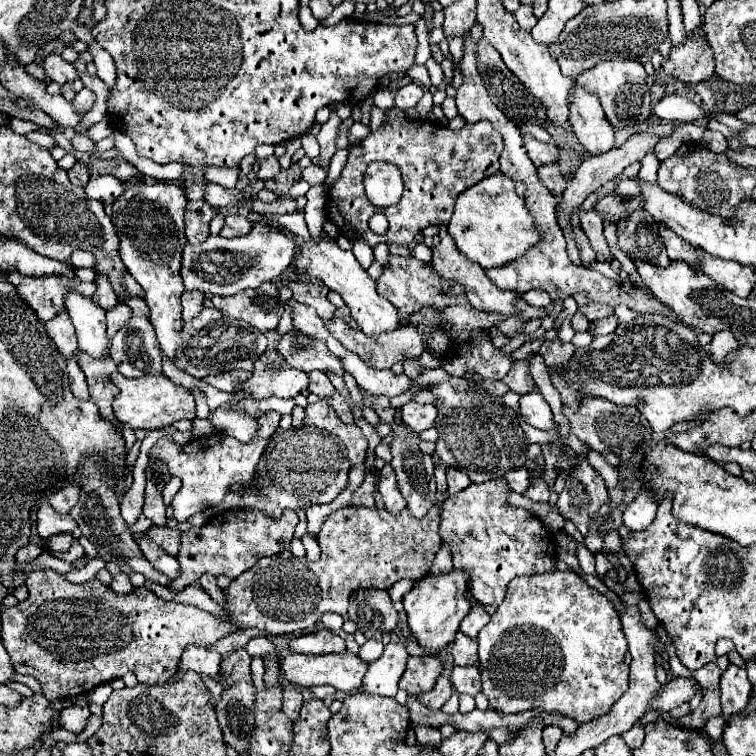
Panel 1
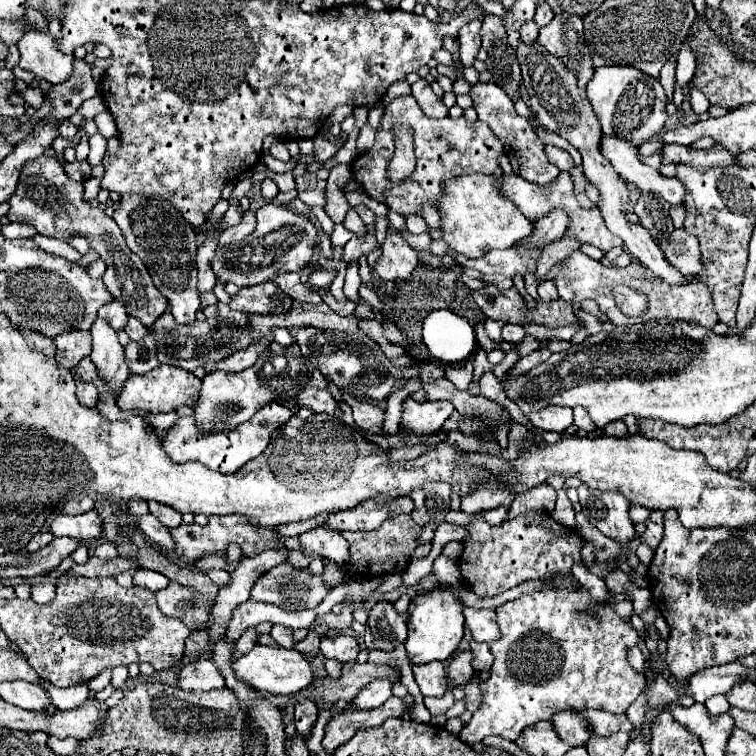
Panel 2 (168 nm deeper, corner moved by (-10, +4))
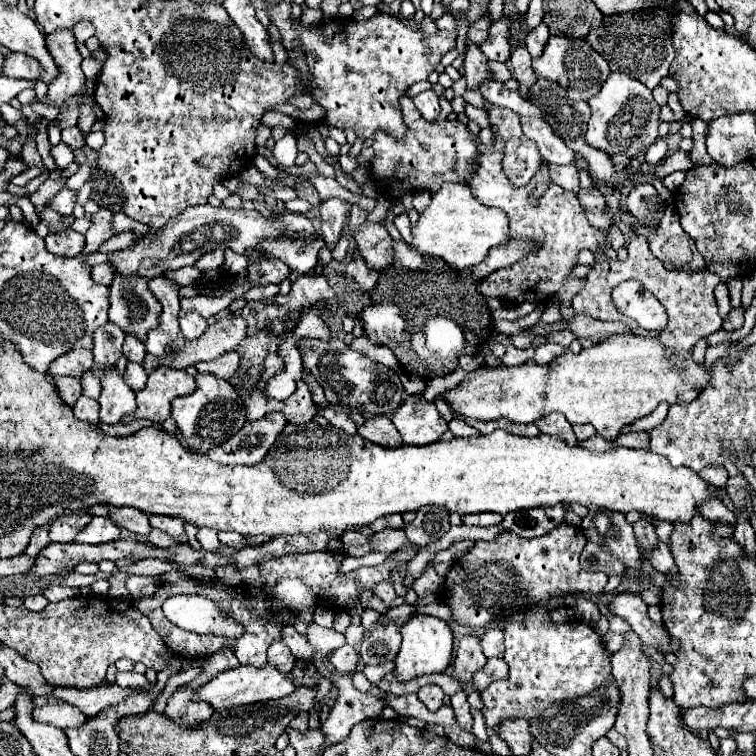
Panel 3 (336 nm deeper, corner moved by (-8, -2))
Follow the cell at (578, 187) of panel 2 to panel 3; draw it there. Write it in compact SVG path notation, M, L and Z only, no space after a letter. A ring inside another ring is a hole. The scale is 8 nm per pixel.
M592 188L592 190L580 190L578 198L580 198L580 204L584 206L588 222L592 226L596 226L596 228L610 228L610 220L604 214L606 212L604 196L596 188Z

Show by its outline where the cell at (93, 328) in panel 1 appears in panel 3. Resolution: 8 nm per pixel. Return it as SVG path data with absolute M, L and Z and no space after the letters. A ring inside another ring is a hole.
M94 366L92 370L100 378L100 384L102 384L102 394L98 398L100 422L118 424L126 414L132 414L136 410L134 392L122 380L122 376L116 372L116 368L100 370L98 366Z

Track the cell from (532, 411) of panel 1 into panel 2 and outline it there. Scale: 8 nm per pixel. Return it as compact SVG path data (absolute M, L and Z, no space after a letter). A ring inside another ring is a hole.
M546 406L538 412L530 412L528 420L544 432L566 432L572 426L572 408Z

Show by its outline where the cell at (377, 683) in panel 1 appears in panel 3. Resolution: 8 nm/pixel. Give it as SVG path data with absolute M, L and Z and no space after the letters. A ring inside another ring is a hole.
M332 672L330 678L332 678L332 684L338 688L338 698L328 718L320 726L326 738L324 748L344 742L354 724L362 722L364 718L378 718L384 708L384 702L378 696L358 692L352 686L352 680L348 678L348 674Z

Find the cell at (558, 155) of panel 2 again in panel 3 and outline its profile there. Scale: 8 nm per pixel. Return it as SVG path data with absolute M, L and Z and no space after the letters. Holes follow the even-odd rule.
M550 164L550 180L558 186L562 186L564 190L572 190L574 194L578 194L580 190L580 182L578 182L578 170L574 164L566 164L566 166L556 166Z

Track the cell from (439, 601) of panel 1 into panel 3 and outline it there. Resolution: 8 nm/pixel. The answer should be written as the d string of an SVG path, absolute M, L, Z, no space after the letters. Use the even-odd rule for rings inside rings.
M420 614L410 618L400 632L402 632L402 646L394 658L394 676L400 682L408 682L422 674L444 672L448 668L452 656L452 630L444 620Z

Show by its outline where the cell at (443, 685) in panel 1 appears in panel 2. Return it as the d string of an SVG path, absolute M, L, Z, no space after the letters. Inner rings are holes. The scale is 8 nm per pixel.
M468 650L460 652L458 656L454 656L454 660L448 666L448 682L450 682L452 688L468 684L470 676L474 674L474 668L472 668L470 662L472 662L472 654Z

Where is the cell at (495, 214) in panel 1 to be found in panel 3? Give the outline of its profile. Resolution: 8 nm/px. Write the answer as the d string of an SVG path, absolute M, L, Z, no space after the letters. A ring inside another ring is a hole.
M446 182L432 194L428 208L420 212L416 226L412 226L412 242L408 246L422 256L438 256L456 270L464 270L480 264L490 248L508 240L508 216L502 210L480 204L466 184Z

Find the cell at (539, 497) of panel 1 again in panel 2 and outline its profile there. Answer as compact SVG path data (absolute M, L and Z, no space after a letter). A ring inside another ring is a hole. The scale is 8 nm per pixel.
M536 484L534 488L528 488L526 492L514 498L508 518L514 518L526 512L542 512L542 510L550 512L554 504L556 504L556 490L550 484Z

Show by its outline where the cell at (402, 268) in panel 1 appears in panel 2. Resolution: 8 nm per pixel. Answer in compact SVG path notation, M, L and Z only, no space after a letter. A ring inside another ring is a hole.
M388 234L382 244L382 258L376 262L376 274L382 280L408 280L418 268L418 254L400 234Z

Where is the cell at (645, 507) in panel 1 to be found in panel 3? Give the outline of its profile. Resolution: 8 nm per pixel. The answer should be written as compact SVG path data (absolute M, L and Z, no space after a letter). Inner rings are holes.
M660 542L656 546L656 550L652 550L652 558L648 562L652 564L652 568L656 572L662 572L662 574L674 574L676 572L676 564L674 564L674 558L670 554L670 548L664 542Z

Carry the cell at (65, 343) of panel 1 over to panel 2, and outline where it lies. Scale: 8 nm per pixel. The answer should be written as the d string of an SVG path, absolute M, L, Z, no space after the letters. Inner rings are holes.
M70 330L54 338L58 362L66 368L74 368L82 358L90 356L90 334L84 330Z

